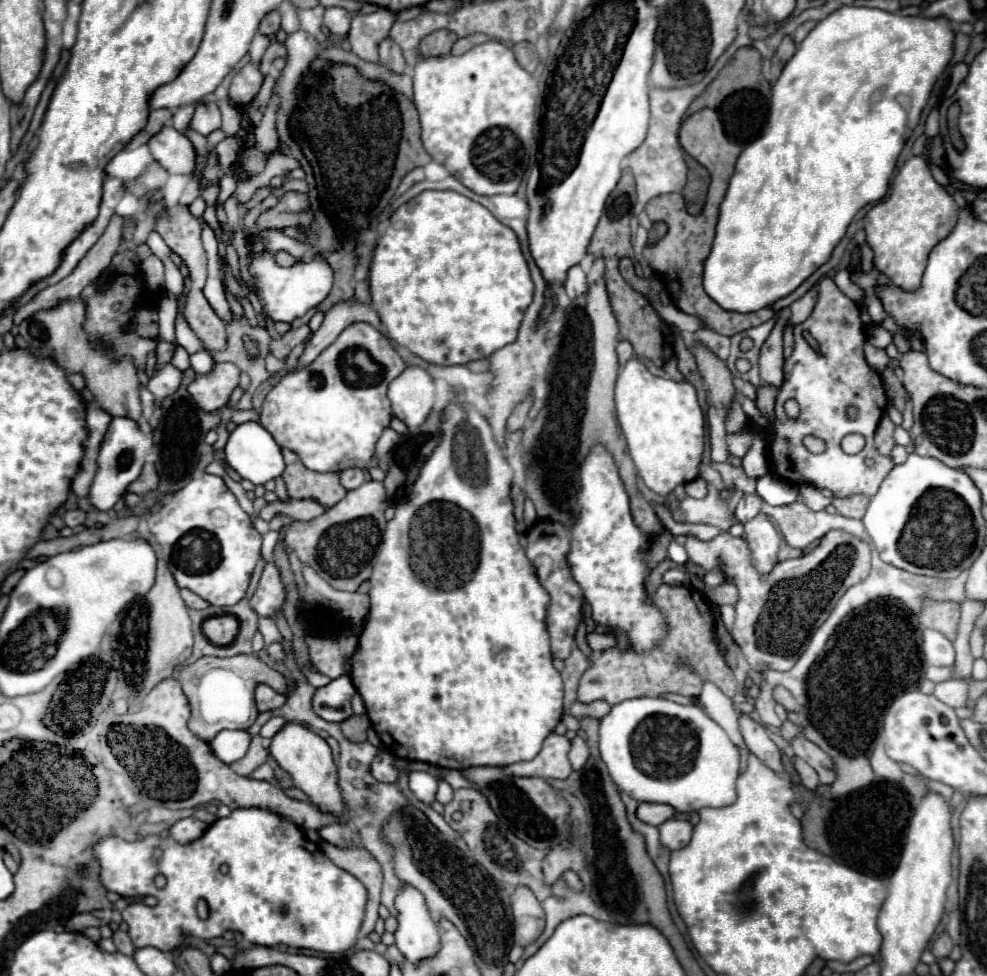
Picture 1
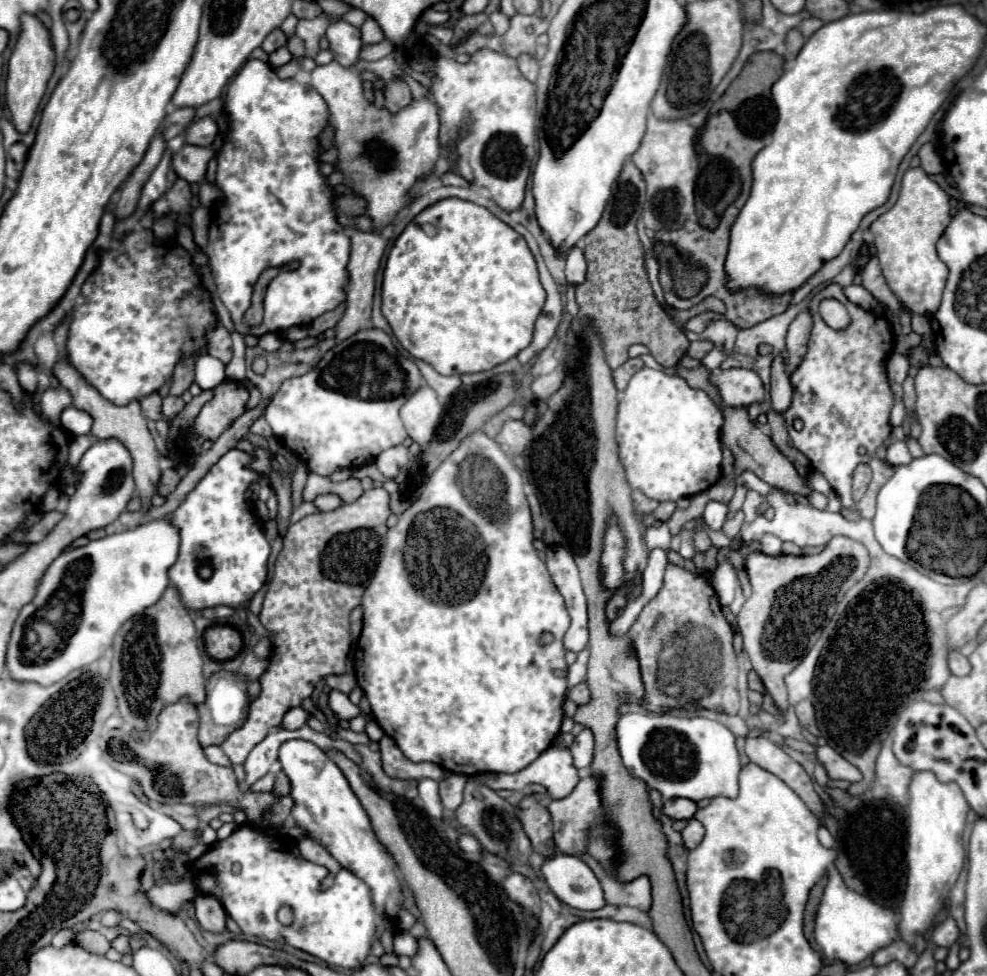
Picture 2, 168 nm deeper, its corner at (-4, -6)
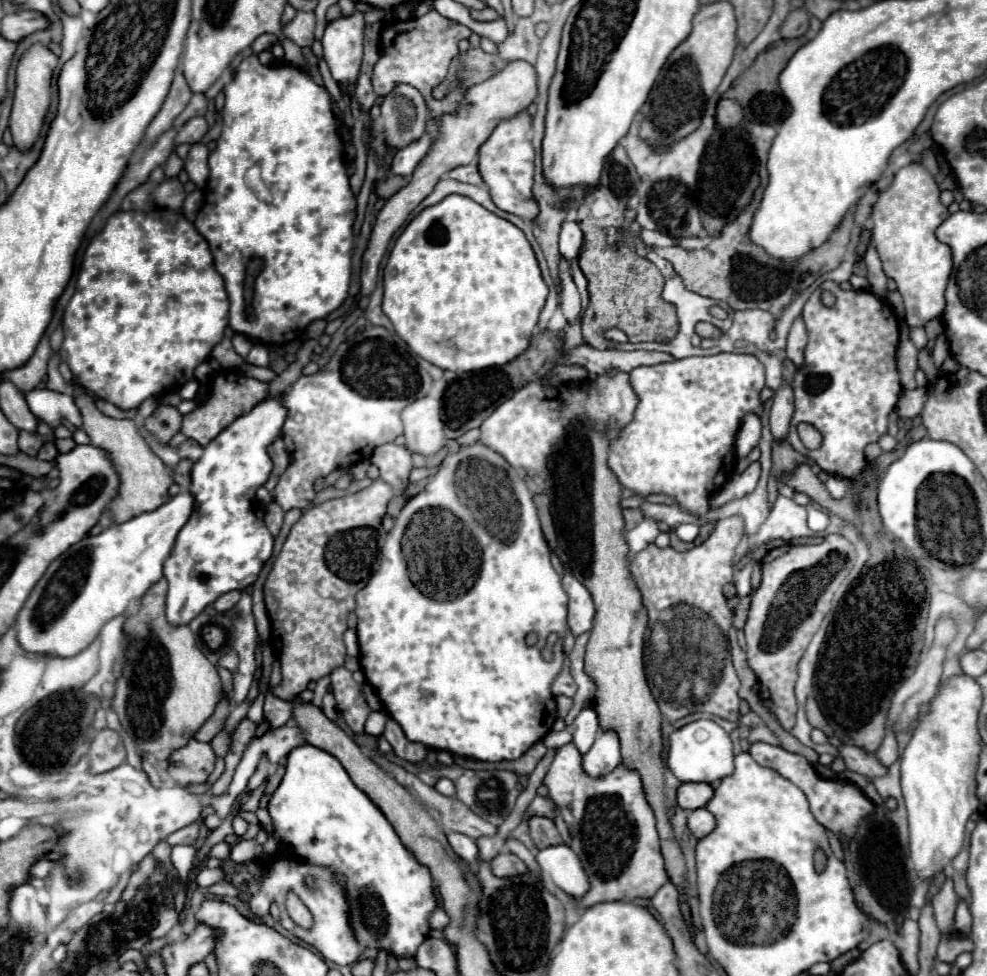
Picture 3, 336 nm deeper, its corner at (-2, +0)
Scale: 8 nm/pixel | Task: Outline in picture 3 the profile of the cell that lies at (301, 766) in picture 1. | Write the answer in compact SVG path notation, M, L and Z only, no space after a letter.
M309 743L295 747L287 755L287 771L269 801L269 815L283 841L295 847L295 855L313 865L331 867L345 877L345 889L351 903L351 925L363 947L387 949L395 957L413 959L417 947L429 935L429 915L435 911L433 881L427 867L419 865L403 847L401 839L385 819L385 815L359 791L349 779L343 765L327 751Z

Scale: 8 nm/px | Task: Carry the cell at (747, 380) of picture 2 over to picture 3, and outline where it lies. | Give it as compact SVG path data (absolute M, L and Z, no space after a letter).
M719 353L719 355L711 355L711 357L687 357L687 359L679 359L679 361L669 361L669 363L659 363L659 365L651 365L651 367L637 367L629 373L631 379L631 387L639 399L637 409L633 419L621 427L619 431L615 431L613 441L611 441L611 449L609 449L609 467L611 471L617 475L619 483L631 491L635 491L637 495L649 495L649 493L665 493L673 499L679 501L681 509L693 511L693 513L707 513L709 511L709 497L733 475L735 471L735 435L739 431L739 423L743 419L745 413L753 411L757 415L761 415L761 401L759 401L759 393L765 387L765 371L763 365L759 363L757 357L753 355L737 355L737 353Z

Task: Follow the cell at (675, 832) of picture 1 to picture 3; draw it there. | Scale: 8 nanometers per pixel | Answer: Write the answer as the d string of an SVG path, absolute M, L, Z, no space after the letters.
M695 809L695 811L689 811L687 813L687 825L689 825L689 831L697 837L697 839L703 839L705 835L709 835L715 827L715 817L707 811L707 809Z

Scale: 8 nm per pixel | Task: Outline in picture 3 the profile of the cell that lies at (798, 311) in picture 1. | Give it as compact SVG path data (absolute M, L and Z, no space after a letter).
M797 317L791 331L789 331L789 337L787 337L787 357L795 363L795 367L801 367L801 363L803 363L805 345L807 345L805 323L801 317Z

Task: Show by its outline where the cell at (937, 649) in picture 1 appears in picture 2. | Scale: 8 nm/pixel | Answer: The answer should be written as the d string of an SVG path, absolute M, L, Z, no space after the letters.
M951 651L949 653L949 669L953 675L963 677L965 673L969 673L969 659L965 655L961 655L959 651Z

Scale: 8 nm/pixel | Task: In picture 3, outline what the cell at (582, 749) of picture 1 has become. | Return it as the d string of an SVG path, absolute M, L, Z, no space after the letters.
M591 707L583 709L583 711L577 715L577 719L573 721L573 725L571 725L569 729L571 729L571 735L573 735L575 747L579 749L581 755L585 755L585 753L591 749L597 733L599 733L597 713L595 713Z

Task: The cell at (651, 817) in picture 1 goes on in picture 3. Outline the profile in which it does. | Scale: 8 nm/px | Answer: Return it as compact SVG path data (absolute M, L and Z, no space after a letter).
M683 783L677 789L677 805L685 811L687 809L693 811L693 809L705 807L711 795L713 795L713 789L707 783Z

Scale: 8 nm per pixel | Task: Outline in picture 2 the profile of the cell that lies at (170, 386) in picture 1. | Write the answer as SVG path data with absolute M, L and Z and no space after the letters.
M165 397L161 411L163 411L165 419L173 419L177 413L181 413L183 407L185 407L185 403L181 397Z

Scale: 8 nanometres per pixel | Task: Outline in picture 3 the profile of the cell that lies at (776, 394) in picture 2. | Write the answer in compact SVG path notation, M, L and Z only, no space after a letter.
M783 383L773 395L773 407L769 415L771 433L775 439L785 439L791 415L793 415L793 389L787 383Z

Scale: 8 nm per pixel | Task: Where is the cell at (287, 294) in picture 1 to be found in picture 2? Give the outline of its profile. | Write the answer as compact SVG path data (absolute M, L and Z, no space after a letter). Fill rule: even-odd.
M249 59L227 87L225 111L229 117L229 137L217 153L219 167L215 181L223 193L223 201L211 209L209 243L205 247L217 295L229 309L235 331L241 335L249 333L261 337L289 327L307 327L319 315L333 311L339 303L343 303L345 285L349 285L347 261L351 239L337 221L333 189L319 171L319 135L329 119L325 99L311 85L301 85L295 79L283 81L275 75L269 63ZM291 261L299 261L299 269L283 269ZM267 267L279 267L279 275L267 287L263 323L259 327L245 327L241 319L251 305L253 285Z

